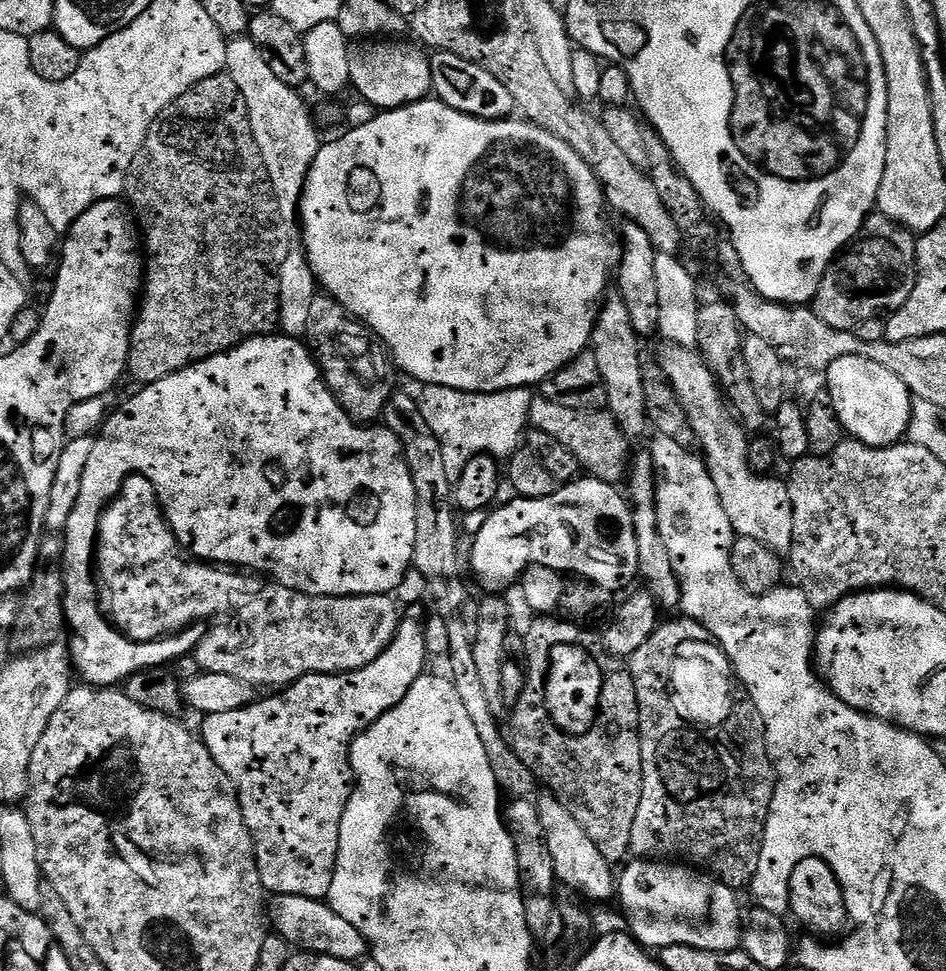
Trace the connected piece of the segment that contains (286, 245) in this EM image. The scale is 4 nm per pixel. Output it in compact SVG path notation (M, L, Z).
M227 74L211 76L198 82L190 90L186 90L186 94L182 94L174 102L170 102L170 106L166 106L166 110L162 110L162 114L154 118L138 154L134 154L134 162L130 162L124 186L126 200L142 233L142 248L146 253L142 299L138 304L138 315L131 325L132 337L128 347L127 375L133 376L138 382L137 385L153 384L170 374L189 368L191 364L200 364L211 356L237 348L239 344L245 344L253 336L266 336L277 331L280 323L282 262L286 262L286 254L290 254L294 240L291 230L288 229L289 221L278 206L278 198L274 198L274 186L270 182L266 162L262 162L262 150L258 150L258 142L254 142L254 130L250 126L246 98L242 98L242 90L238 90L238 82L234 82L234 78L230 78Z

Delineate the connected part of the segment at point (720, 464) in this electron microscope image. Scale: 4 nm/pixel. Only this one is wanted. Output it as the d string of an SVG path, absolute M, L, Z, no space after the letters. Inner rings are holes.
M668 344L660 352L663 379L678 394L686 414L696 431L699 451L710 478L722 498L726 518L730 518L737 536L754 538L770 550L781 554L792 551L794 542L794 510L790 502L787 483L772 476L760 476L748 461L749 433L732 411L724 389L715 374L695 347Z

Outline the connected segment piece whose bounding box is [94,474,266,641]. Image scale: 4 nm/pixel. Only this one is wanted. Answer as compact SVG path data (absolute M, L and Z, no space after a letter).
M138 474L128 476L122 490L104 509L99 522L99 538L94 557L96 570L108 592L110 618L117 628L132 641L154 641L180 632L193 623L204 622L240 611L260 596L266 587L265 579L258 574L223 568L204 562L188 564L181 558L183 549L163 516L153 483Z

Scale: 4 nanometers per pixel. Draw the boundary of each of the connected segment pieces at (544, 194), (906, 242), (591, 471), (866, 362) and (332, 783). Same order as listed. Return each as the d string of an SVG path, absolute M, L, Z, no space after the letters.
M425 98L416 104L408 104L403 108L395 108L392 111L381 111L372 122L366 126L357 128L349 127L345 136L340 136L337 140L332 140L321 147L319 154L314 158L310 166L308 181L304 187L304 196L300 200L300 210L298 220L304 223L305 251L308 253L308 260L311 262L312 269L316 275L316 283L327 295L335 298L341 306L348 311L351 316L357 316L362 323L374 334L380 336L380 340L388 347L388 351L394 357L394 364L401 373L405 372L408 376L413 376L416 380L421 380L421 385L427 386L446 386L459 392L501 392L511 388L531 389L532 384L543 385L545 380L550 379L558 370L562 370L574 358L578 358L583 352L589 351L592 343L592 329L596 327L596 318L600 315L601 307L609 291L608 279L613 279L618 267L618 236L608 225L610 209L604 199L604 188L598 182L594 170L582 162L582 158L562 138L554 138L546 130L542 130L537 124L529 124L523 118L509 118L507 120L480 120L476 116L467 116L450 106L446 106L441 100L435 98Z
M879 214L869 215L856 239L844 249L834 266L826 270L818 286L814 301L818 318L822 318L826 326L834 326L834 330L851 332L862 326L862 322L870 322L870 318L887 318L906 306L916 285L916 242L917 237L898 222Z
M540 394L532 401L528 423L532 428L542 430L542 434L550 434L550 438L562 442L562 446L567 446L574 453L574 458L578 458L581 469L591 479L619 485L627 477L634 451L628 445L631 444L630 437L620 429L620 423L613 418L611 412L569 410L566 406L558 406L558 402L550 402L550 398Z
M861 356L838 358L838 362L826 370L827 376L826 394L831 398L845 433L851 439L875 448L899 444L905 439L914 397L902 378L890 374L886 366L878 366L878 362L870 362L870 358Z
M420 606L407 609L396 627L392 644L386 646L370 666L362 666L353 672L303 676L279 694L269 695L272 696L269 700L260 698L242 710L203 717L204 744L240 797L244 821L256 843L256 865L265 893L301 895L321 901L327 897L334 878L340 822L354 787L350 775L350 749L357 736L378 722L382 714L394 710L394 706L410 694L417 678L425 675L424 663L429 663L430 657L424 633L426 612L422 609Z

